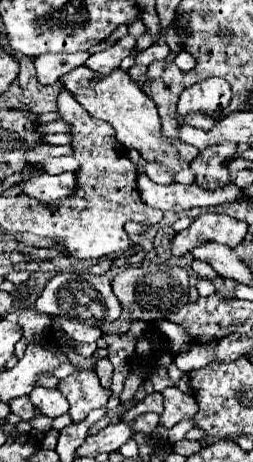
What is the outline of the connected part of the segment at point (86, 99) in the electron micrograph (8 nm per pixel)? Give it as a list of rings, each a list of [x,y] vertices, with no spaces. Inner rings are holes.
[[[78,66],[72,72],[60,76],[60,82],[74,94],[74,98],[98,120],[108,122],[116,130],[116,138],[120,144],[128,148],[136,148],[142,158],[146,160],[158,160],[166,164],[172,172],[178,172],[184,164],[190,164],[198,156],[200,150],[182,144],[180,140],[170,140],[164,138],[160,132],[160,118],[158,118],[158,108],[152,102],[144,90],[140,90],[138,82],[130,78],[126,70],[114,70],[114,74],[108,74],[102,78],[102,74],[94,74],[88,66]]]

